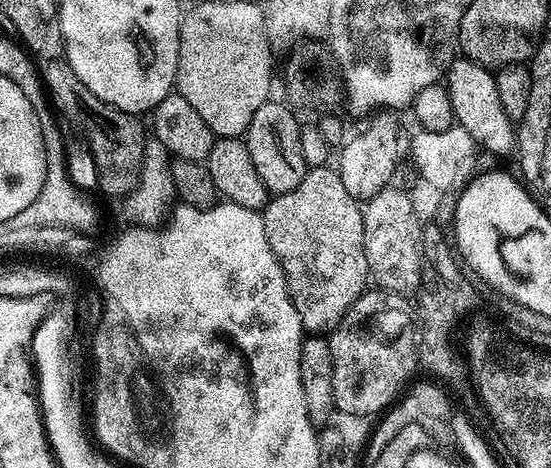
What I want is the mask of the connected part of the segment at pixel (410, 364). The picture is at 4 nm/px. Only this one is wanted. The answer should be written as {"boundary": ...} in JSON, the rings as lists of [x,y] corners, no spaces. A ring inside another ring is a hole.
{"boundary":[[[366,290],[328,336],[333,362],[333,405],[338,412],[380,416],[393,407],[398,396],[406,390],[405,382],[412,377],[413,370],[418,370],[415,307],[405,299],[408,298],[396,291]]]}

